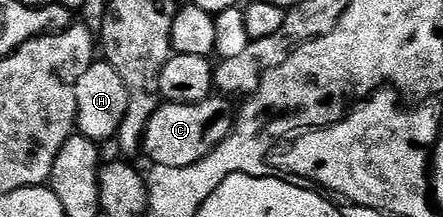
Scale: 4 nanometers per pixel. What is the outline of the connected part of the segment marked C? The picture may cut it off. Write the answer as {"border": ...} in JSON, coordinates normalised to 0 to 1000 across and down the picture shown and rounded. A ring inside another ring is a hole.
{"border":[[[483,433],[470,461],[438,479],[366,475],[350,525],[341,525],[341,562],[332,562],[325,714],[336,714],[352,765],[388,774],[431,765],[467,728],[467,710],[494,677],[526,594],[530,498],[515,470],[519,465],[506,438]]]}

